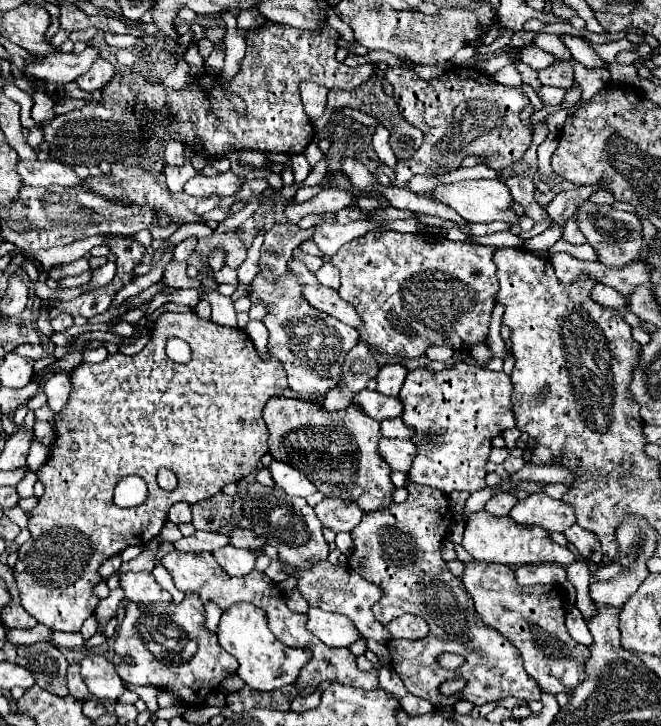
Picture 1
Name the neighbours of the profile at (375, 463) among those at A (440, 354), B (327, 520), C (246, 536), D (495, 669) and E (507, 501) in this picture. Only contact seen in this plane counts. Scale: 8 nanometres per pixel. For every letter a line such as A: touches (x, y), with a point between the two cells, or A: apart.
A: apart
B: touches (347, 500)
C: apart
D: touches (379, 509)
E: apart

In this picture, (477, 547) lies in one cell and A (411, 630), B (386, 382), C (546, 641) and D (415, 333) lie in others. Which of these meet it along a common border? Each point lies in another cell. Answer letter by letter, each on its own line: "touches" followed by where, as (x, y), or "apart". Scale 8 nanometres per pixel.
A: apart
B: apart
C: touches (495, 562)
D: apart

